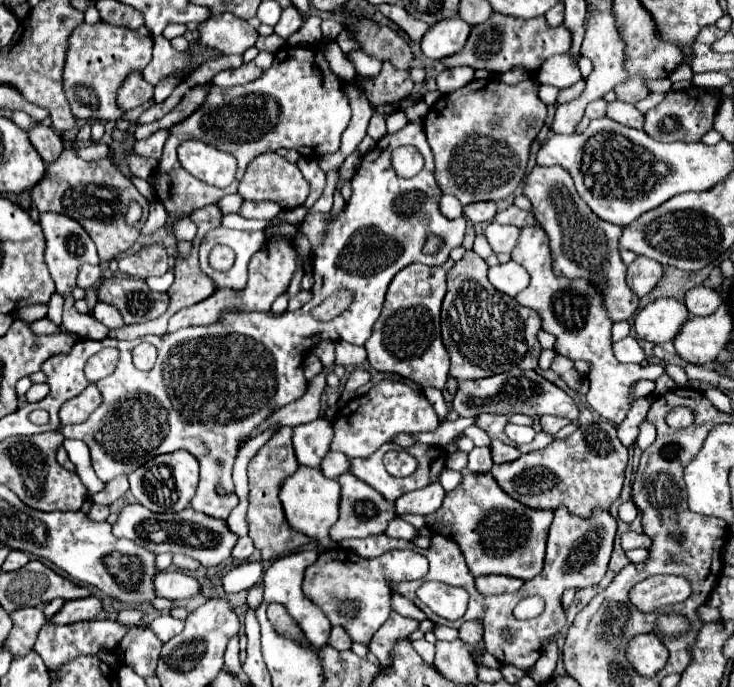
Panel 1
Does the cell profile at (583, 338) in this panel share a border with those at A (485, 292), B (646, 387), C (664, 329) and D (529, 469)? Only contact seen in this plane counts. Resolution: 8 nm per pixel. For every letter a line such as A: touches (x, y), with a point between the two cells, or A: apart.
A: touches (530, 308)
B: touches (636, 381)
C: apart
D: touches (608, 420)

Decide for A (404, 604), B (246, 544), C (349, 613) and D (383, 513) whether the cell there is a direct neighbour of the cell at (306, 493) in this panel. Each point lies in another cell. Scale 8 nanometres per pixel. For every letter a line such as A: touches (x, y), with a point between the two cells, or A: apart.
A: apart
B: apart
C: touches (329, 548)
D: touches (337, 513)

